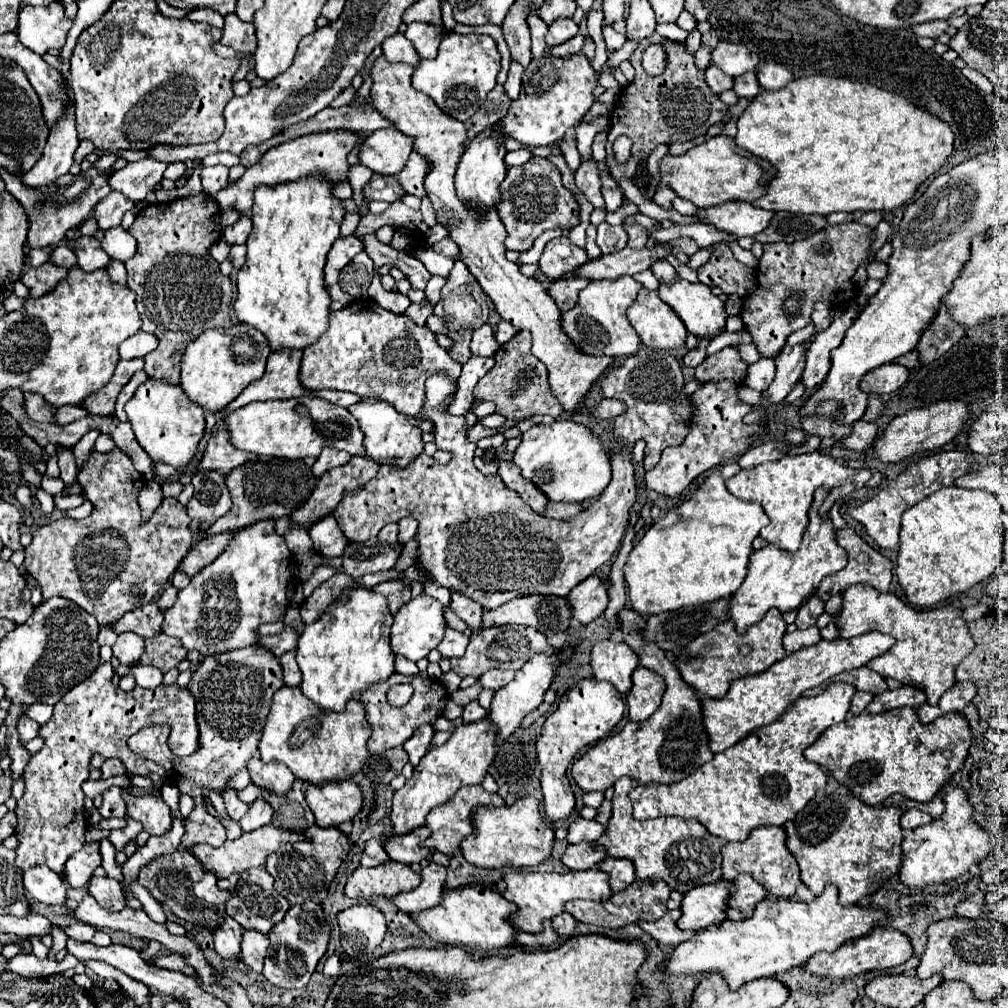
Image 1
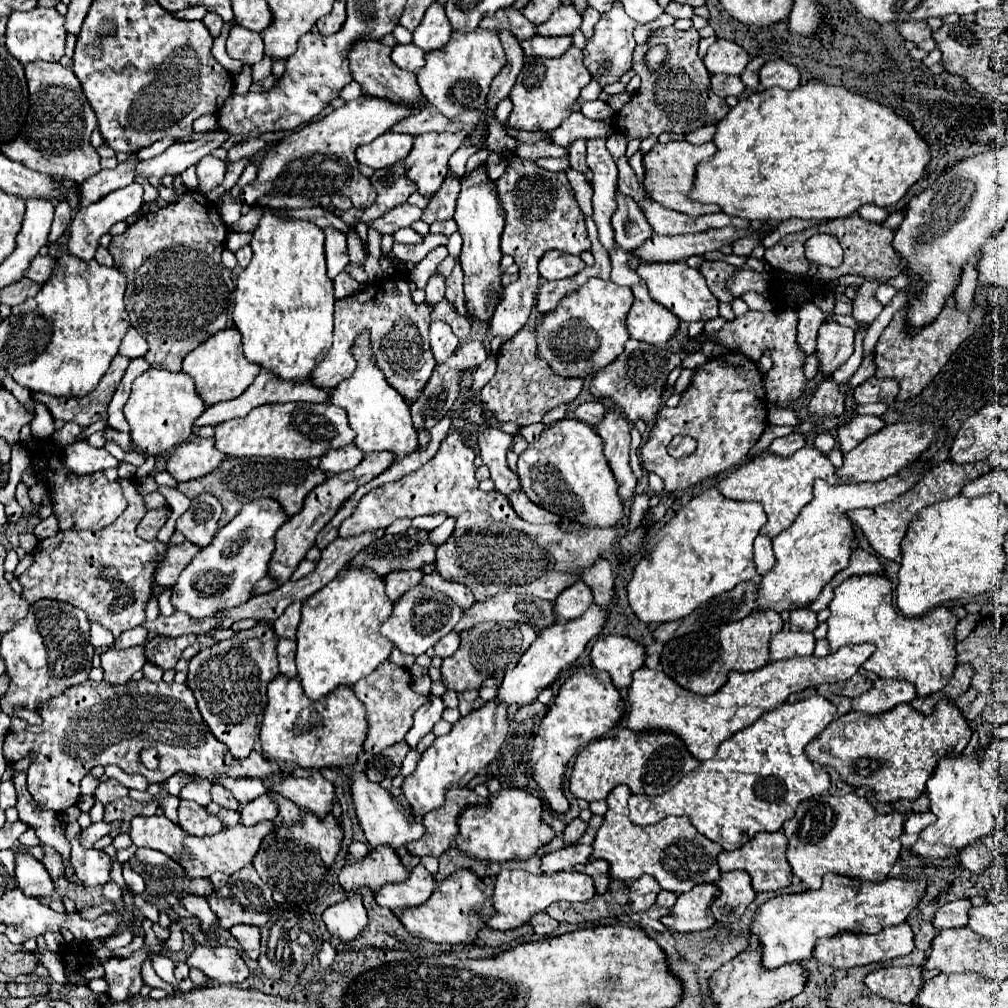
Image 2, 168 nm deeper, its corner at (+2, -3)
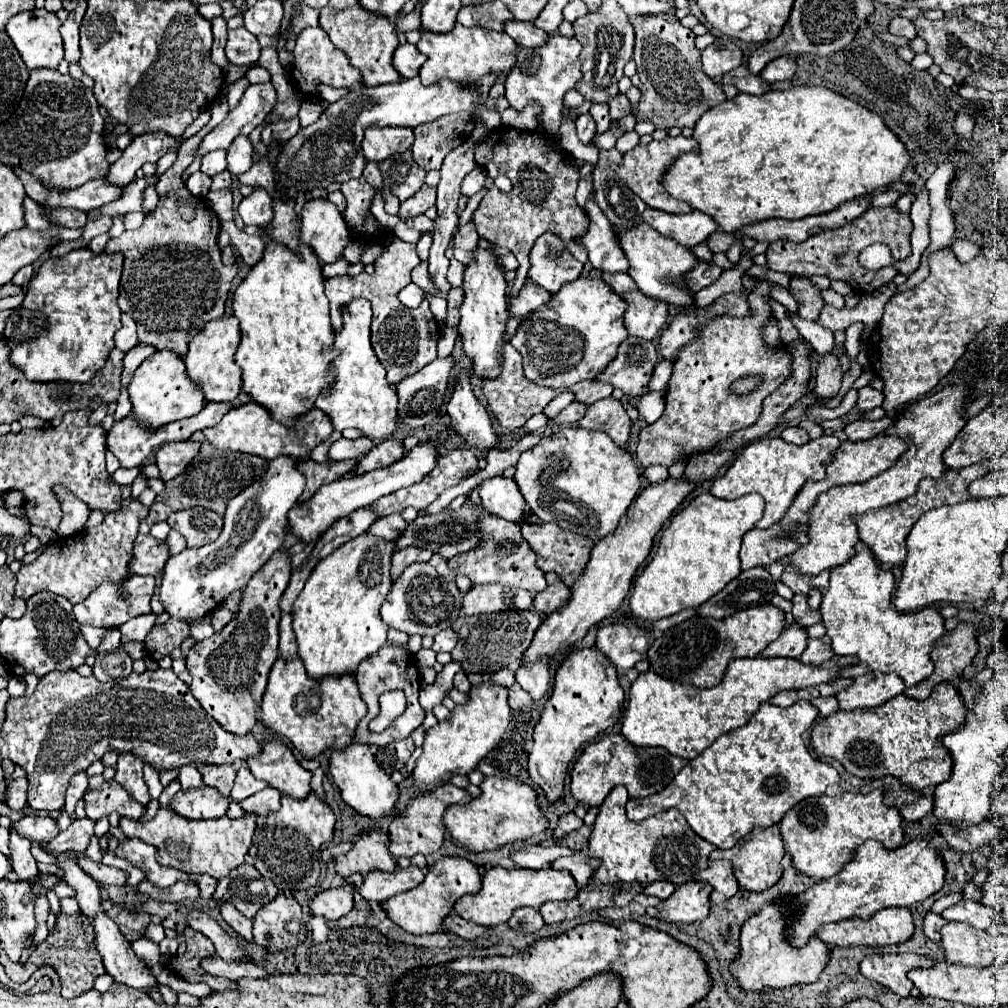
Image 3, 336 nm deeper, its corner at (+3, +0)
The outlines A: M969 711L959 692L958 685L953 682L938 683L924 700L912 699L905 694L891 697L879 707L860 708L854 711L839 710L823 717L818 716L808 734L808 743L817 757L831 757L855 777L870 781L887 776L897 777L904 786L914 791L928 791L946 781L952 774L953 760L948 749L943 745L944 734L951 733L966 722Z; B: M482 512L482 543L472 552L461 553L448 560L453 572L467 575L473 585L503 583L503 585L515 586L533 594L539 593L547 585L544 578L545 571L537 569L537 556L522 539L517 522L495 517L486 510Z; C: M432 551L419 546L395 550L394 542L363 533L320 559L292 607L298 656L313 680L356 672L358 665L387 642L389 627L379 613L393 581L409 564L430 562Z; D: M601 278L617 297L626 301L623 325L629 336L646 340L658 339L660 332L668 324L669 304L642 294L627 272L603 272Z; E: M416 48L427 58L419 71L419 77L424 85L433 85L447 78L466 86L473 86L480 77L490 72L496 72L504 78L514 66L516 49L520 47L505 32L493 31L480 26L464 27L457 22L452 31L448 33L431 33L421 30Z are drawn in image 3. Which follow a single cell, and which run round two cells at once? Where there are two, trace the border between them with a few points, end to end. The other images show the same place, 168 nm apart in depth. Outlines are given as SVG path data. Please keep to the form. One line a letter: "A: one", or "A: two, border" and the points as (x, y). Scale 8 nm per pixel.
A: one
B: one
C: two, border (395, 550), (390, 560), (390, 577), (392, 581)
D: one
E: one

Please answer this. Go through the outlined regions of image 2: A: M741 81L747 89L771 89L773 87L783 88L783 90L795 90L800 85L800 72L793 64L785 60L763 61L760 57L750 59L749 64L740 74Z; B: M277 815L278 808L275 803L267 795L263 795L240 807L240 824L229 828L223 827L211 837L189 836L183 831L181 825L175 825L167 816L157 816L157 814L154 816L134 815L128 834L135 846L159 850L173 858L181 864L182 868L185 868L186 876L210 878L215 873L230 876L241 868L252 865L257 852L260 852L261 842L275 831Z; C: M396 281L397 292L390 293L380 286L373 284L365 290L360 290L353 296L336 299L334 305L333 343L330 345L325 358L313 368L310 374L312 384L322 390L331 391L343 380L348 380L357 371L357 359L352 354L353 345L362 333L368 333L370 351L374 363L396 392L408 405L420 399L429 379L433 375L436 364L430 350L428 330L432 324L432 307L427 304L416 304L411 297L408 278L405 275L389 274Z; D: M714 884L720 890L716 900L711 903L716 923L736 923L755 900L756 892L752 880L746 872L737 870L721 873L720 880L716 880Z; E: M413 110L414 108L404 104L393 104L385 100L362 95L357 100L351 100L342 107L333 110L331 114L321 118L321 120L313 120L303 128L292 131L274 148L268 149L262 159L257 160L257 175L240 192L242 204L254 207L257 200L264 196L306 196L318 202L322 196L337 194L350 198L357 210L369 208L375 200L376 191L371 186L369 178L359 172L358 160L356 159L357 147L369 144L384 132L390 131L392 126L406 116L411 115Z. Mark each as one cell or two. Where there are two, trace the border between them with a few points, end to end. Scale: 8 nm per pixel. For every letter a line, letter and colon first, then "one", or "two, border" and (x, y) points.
A: two, border (764, 61), (758, 72), (760, 88)
B: two, border (274, 822), (271, 820), (261, 820), (250, 826), (240, 823)
C: one
D: one
E: one

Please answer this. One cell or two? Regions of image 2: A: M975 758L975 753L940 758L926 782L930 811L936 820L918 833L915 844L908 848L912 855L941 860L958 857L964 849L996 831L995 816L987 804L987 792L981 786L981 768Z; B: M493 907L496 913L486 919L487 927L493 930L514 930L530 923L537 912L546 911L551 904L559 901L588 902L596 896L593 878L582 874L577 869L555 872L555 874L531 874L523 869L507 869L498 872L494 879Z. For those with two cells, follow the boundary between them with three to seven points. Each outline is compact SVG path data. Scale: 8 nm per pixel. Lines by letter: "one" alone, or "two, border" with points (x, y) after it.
A: one
B: one

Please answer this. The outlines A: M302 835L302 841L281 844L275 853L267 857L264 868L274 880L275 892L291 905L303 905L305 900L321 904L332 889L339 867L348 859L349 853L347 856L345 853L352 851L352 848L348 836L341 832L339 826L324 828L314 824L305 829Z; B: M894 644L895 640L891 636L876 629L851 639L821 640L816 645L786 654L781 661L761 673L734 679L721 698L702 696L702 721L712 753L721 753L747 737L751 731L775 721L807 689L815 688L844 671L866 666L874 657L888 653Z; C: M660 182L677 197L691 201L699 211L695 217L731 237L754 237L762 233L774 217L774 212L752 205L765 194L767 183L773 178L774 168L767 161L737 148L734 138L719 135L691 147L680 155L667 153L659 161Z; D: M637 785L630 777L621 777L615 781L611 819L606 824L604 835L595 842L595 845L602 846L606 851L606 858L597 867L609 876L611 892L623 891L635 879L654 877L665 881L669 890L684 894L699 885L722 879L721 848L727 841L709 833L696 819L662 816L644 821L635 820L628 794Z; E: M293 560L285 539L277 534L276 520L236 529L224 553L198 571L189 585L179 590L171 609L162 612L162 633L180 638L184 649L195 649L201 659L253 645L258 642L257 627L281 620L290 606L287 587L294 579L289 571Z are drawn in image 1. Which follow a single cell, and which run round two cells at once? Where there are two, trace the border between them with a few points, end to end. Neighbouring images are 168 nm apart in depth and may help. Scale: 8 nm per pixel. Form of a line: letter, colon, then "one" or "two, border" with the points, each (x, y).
A: one
B: one
C: two, border (751, 202), (727, 200), (700, 208)
D: two, border (606, 856), (626, 858), (632, 864), (636, 878)
E: one

